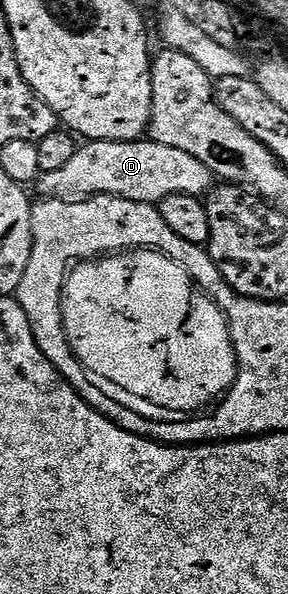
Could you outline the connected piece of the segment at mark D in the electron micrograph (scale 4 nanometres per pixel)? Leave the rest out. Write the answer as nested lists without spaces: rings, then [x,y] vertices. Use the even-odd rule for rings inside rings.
[[[149,138],[91,140],[78,147],[76,154],[72,154],[72,159],[61,170],[43,172],[36,181],[36,189],[39,197],[51,200],[119,196],[132,202],[157,206],[172,194],[205,197],[215,180],[200,158],[192,158],[192,154],[176,150],[176,146],[160,146],[160,142]]]

